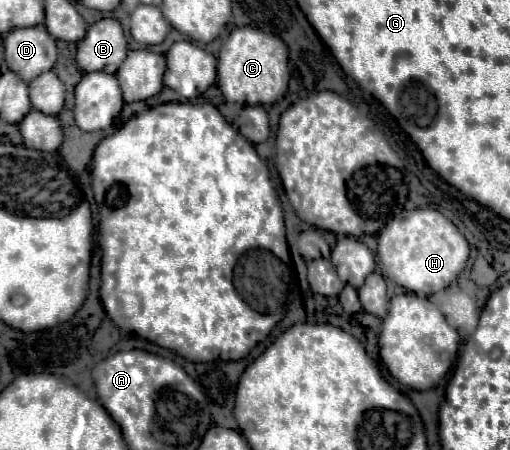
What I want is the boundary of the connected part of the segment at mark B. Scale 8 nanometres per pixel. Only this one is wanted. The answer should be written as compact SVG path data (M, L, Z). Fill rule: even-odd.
M103 18L89 26L87 36L77 42L77 62L83 72L115 74L127 56L127 40L115 18Z

